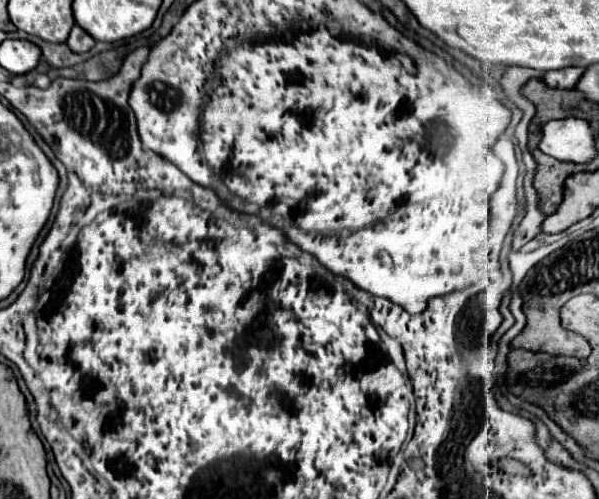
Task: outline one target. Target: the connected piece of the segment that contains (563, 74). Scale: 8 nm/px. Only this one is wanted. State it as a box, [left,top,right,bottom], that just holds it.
[543,67,583,89]

